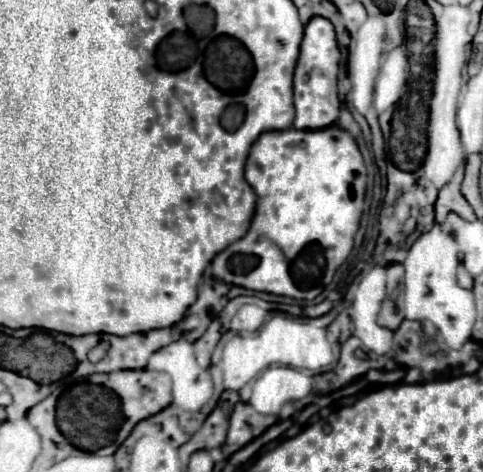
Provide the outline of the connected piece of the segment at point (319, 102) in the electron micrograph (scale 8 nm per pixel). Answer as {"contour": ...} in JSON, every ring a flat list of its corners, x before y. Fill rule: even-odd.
{"contour":[[312,18,306,24,304,40,300,46,300,58,294,72,294,106,296,130,322,130,336,122,338,118,338,92,336,92,336,76,338,76,338,44,334,36,334,26,326,18]]}

